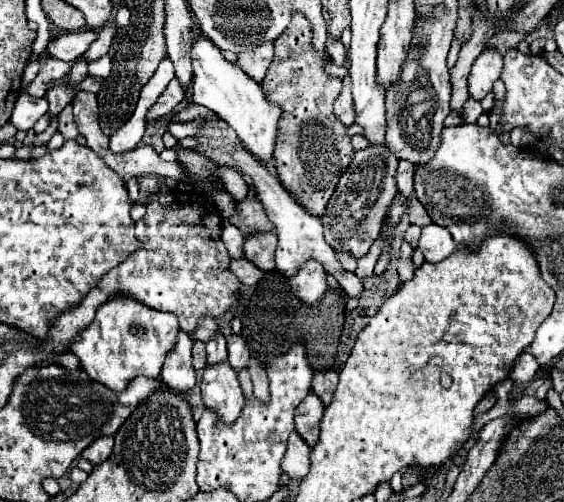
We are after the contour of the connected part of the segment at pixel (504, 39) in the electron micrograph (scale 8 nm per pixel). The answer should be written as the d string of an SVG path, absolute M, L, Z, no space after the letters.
M506 30L506 32L498 32L498 34L488 42L488 46L494 46L494 48L500 50L500 54L504 54L508 48L516 48L518 42L524 40L524 38L526 38L524 32L510 32L510 30Z

